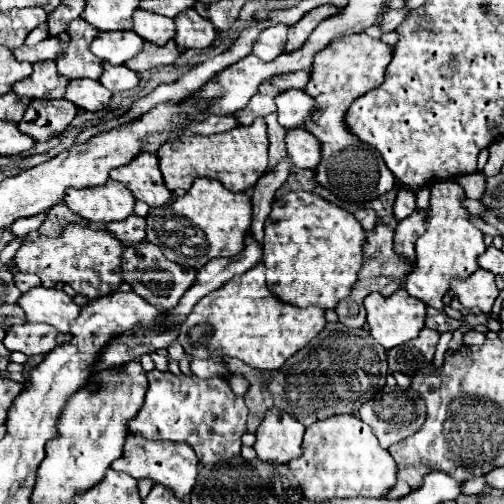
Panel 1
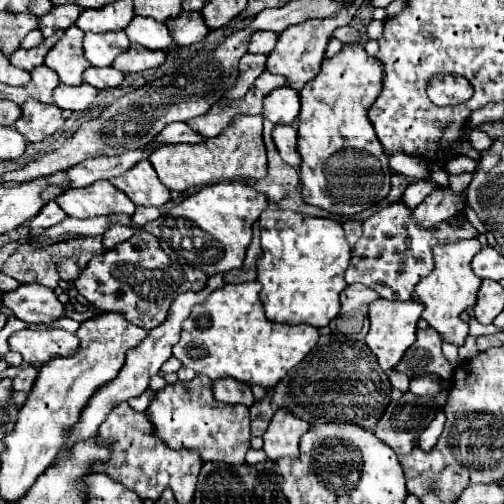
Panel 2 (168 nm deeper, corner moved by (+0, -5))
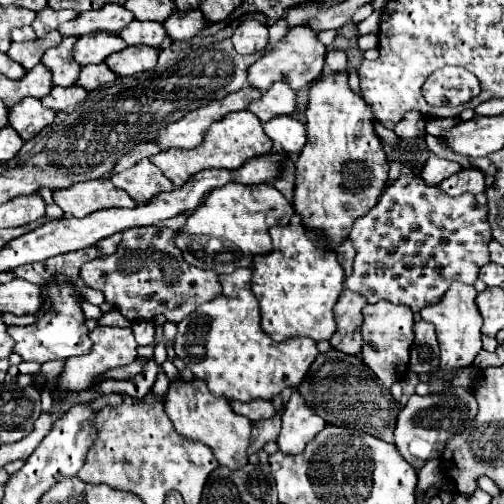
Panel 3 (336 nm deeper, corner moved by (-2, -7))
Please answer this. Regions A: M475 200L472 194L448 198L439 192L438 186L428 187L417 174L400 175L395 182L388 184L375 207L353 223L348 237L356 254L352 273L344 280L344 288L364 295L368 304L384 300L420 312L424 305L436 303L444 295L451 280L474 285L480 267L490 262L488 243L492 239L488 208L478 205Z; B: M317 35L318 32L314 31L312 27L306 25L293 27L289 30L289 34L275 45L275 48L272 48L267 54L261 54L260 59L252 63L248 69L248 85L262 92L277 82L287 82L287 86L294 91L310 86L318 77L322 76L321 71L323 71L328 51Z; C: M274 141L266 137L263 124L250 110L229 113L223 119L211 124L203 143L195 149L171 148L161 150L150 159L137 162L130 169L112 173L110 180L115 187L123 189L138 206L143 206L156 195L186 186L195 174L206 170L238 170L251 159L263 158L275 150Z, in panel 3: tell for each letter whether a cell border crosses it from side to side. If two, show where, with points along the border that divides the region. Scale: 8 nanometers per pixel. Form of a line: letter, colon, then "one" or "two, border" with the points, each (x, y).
A: one
B: one
C: two, border (148, 160), (162, 173), (176, 187)

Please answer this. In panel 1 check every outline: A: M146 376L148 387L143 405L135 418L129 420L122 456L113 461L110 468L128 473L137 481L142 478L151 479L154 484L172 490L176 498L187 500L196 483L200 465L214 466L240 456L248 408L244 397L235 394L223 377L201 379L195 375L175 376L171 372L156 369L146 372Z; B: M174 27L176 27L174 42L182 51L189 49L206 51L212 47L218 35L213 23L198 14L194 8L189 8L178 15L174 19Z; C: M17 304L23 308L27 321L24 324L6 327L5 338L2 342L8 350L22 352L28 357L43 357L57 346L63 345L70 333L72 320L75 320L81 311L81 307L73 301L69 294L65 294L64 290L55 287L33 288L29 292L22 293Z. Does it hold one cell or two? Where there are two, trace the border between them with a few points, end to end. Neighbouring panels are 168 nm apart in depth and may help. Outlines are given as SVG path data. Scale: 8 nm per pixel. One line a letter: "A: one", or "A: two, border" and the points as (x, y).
A: two, border (128, 433), (137, 433), (153, 440), (185, 442), (194, 451), (199, 465)
B: one
C: two, border (27, 321), (48, 323), (67, 335)

